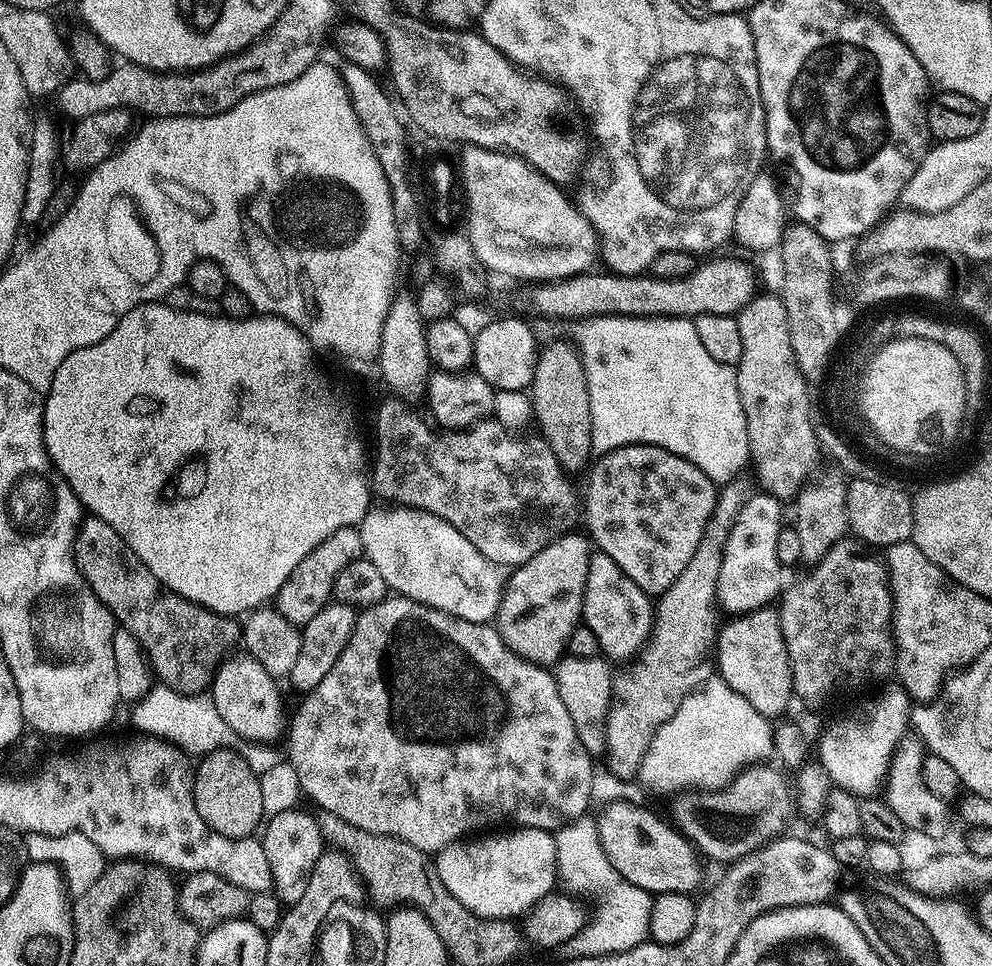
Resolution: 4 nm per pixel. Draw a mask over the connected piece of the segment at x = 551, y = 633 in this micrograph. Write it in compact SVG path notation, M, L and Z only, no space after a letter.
M569 530L538 550L530 562L511 569L512 577L507 577L494 627L514 654L541 666L555 665L565 655L571 632L584 615L586 570L593 551L587 535L579 536L576 530Z

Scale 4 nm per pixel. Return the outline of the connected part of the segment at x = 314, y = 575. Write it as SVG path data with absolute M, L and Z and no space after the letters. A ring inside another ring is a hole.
M356 528L334 530L334 534L326 538L326 542L318 542L318 546L314 546L314 550L310 550L310 554L306 554L306 558L302 558L298 566L294 566L294 574L290 574L290 578L282 582L282 590L278 590L274 607L290 623L297 626L308 624L310 618L314 618L314 614L318 614L318 610L325 608L332 600L332 586L334 578L338 578L338 570L361 559L363 554L362 538Z

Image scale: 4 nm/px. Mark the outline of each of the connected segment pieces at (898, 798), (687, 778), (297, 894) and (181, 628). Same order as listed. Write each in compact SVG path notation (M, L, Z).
M916 731L905 732L892 755L886 783L882 789L882 799L889 804L894 813L898 814L909 833L917 832L920 836L940 840L948 832L950 804L949 801L938 798L938 794L930 794L930 790L922 778L922 762L925 755L924 743Z
M707 680L701 688L691 692L678 706L678 710L674 710L671 718L656 731L646 750L646 758L642 758L639 779L644 779L654 791L667 794L725 788L748 765L767 761L773 755L773 729L769 717L758 714L758 710L754 710L754 706L750 706L742 694L730 690L724 680Z
M300 806L283 809L280 813L269 815L269 825L262 838L266 850L266 862L270 862L270 874L275 895L285 905L290 906L302 898L306 890L306 882L310 882L310 874L318 862L318 858L326 851L326 841L320 832L320 821L314 815L303 812Z
M88 514L81 519L72 554L76 557L76 567L81 576L96 597L112 612L117 625L130 630L130 634L138 638L142 650L148 655L148 663L152 665L155 679L191 696L203 693L212 683L216 665L237 647L242 636L241 625L233 617L220 616L209 608L203 608L200 604L174 594L165 584L158 582L158 578L154 578L154 574L150 574L150 570L140 561L138 554L134 554L127 542L110 525L102 522L102 518Z

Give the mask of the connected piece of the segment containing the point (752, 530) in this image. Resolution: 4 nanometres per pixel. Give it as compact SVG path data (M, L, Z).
M760 490L757 493L757 496L756 493L749 495L742 510L738 510L722 554L722 570L718 572L716 599L719 607L723 611L725 608L728 614L753 612L769 607L781 595L782 585L785 583L785 569L778 562L777 550L778 534L785 523L785 505L768 492Z

